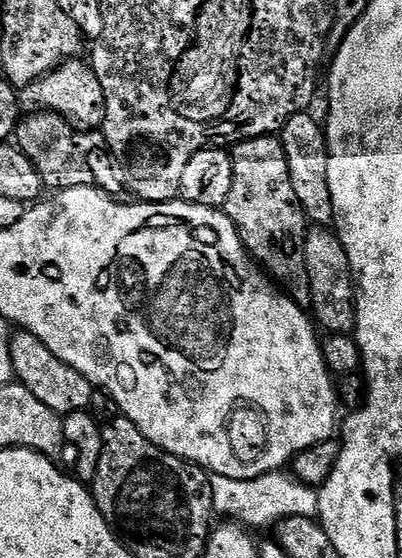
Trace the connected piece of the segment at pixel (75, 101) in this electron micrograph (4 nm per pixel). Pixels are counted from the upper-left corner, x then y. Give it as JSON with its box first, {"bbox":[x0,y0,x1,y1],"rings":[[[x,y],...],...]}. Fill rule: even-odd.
{"bbox":[18,59,105,131],"rings":[[[68,59],[58,69],[47,73],[31,85],[18,90],[19,104],[27,111],[57,113],[76,126],[87,131],[95,131],[105,119],[105,91],[97,79],[95,70],[83,59]]]}

